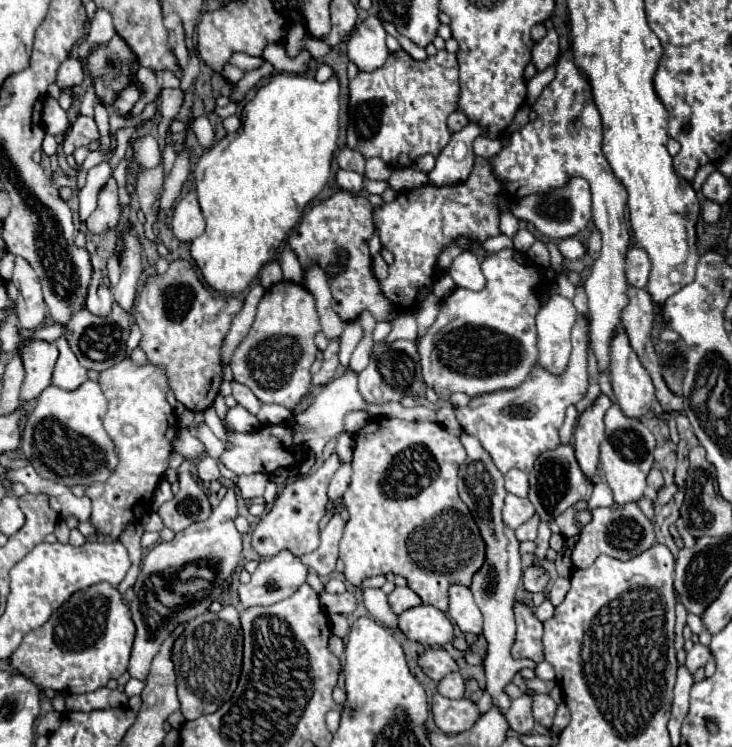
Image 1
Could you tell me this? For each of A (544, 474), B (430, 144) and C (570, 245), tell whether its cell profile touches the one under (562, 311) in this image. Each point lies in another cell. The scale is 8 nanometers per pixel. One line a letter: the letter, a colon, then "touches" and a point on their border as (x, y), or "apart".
A: apart
B: apart
C: apart

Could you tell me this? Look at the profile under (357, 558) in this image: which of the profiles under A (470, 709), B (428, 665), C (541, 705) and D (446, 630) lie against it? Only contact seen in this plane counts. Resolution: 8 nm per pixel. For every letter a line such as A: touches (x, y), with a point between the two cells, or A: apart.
A: apart
B: apart
C: apart
D: touches (434, 606)

